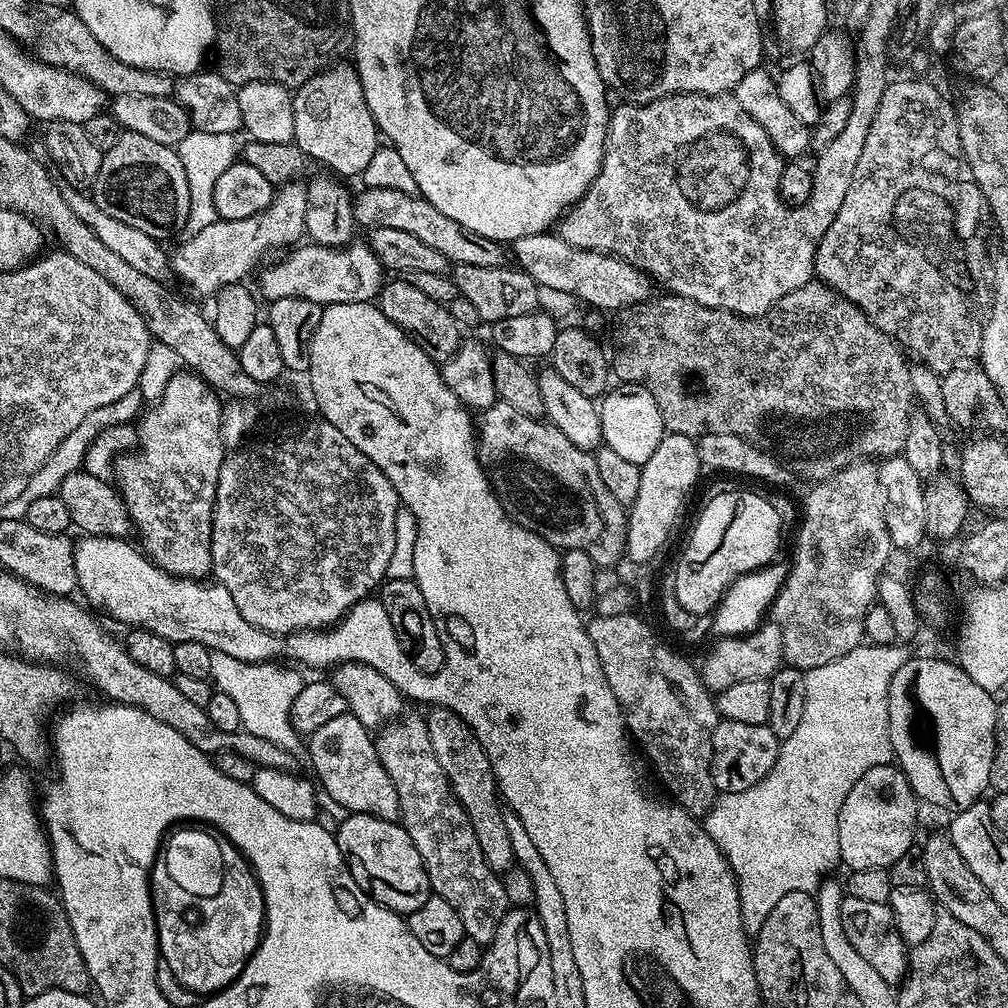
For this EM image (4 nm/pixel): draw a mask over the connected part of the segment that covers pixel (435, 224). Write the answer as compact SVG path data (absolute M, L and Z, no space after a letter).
M369 188L363 189L360 197L355 197L352 212L355 223L364 230L376 227L390 227L391 229L406 230L414 234L427 246L434 247L439 253L453 264L466 264L468 266L498 266L506 260L506 248L501 241L491 240L482 234L474 234L474 230L466 230L454 218L446 218L438 206L424 199L420 194L403 193L402 190Z

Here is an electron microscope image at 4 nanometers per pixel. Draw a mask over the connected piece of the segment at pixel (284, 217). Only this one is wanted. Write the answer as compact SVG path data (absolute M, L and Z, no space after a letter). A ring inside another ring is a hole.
M289 181L275 189L272 204L266 210L245 220L217 219L193 236L170 256L170 268L177 272L190 287L202 295L211 297L224 284L239 284L244 275L275 248L287 249L301 241L305 235L306 187L299 181Z

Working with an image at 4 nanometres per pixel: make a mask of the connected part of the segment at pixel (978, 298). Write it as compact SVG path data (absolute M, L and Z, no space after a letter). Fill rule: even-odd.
M922 78L912 79L916 80L900 80L898 82L894 80L891 81L885 88L884 96L882 96L882 100L880 100L878 110L876 111L876 116L874 116L874 120L872 120L870 125L869 133L866 134L865 146L862 149L862 156L858 160L858 166L855 167L854 178L851 179L850 188L844 190L842 206L839 207L838 214L831 217L830 230L826 230L826 234L822 238L822 242L816 251L815 275L819 277L823 283L828 284L838 294L842 294L847 298L847 300L857 304L857 306L859 306L859 308L861 308L861 310L863 310L863 312L865 312L865 314L870 318L870 322L874 322L874 326L878 326L878 330L882 330L885 332L885 334L887 334L887 336L891 336L901 349L907 350L909 353L912 351L913 354L917 356L915 359L919 361L919 363L923 364L930 371L943 374L946 372L951 372L953 368L958 368L967 365L969 362L975 361L980 354L982 338L984 337L984 325L986 323L983 314L987 313L991 307L991 285L989 279L986 276L982 277L981 274L976 270L976 265L982 263L984 260L984 242L980 238L978 230L980 228L982 212L984 211L985 213L986 205L984 202L984 195L981 193L981 188L978 186L977 180L974 178L973 171L970 170L969 164L964 156L964 151L961 148L960 125L957 122L957 116L954 112L951 99L943 91L939 90L935 83L928 80L926 80L927 82L924 82L922 80L925 79Z

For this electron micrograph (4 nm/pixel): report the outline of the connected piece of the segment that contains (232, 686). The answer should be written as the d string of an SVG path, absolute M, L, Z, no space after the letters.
M212 651L210 654L210 680L219 691L230 694L230 698L238 705L238 715L242 718L240 727L243 731L258 734L258 738L266 738L267 741L274 742L274 746L282 746L288 752L296 754L299 753L299 748L301 751L302 736L292 724L292 707L294 706L294 698L298 698L306 680L305 677L302 678L296 673L299 671L295 667L279 668L278 665L280 664L276 662L248 663Z

